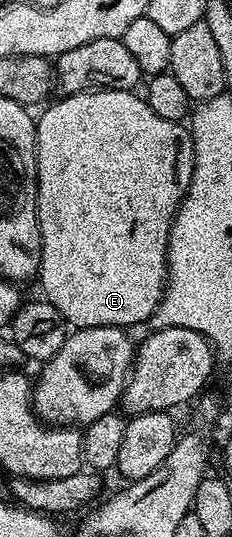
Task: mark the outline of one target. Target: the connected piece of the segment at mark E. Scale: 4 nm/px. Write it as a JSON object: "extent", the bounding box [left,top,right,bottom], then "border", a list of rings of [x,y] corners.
{"extent":[36,91,194,329],"border":[[[83,91],[80,95],[64,95],[60,97],[57,103],[51,103],[49,102],[43,108],[45,111],[38,115],[36,119],[36,212],[40,222],[40,270],[38,272],[38,280],[40,279],[40,287],[44,290],[42,292],[43,298],[50,305],[54,305],[54,309],[58,309],[58,313],[62,313],[62,317],[68,324],[76,329],[82,327],[122,327],[132,329],[135,323],[147,324],[155,313],[156,306],[164,298],[164,285],[168,281],[168,238],[170,237],[170,229],[180,208],[180,202],[184,200],[184,194],[188,192],[188,186],[194,173],[194,149],[192,148],[191,130],[183,122],[175,123],[174,121],[166,121],[166,117],[158,117],[158,113],[154,113],[154,109],[150,109],[147,98],[140,96],[139,99],[136,93],[132,91]]]}

